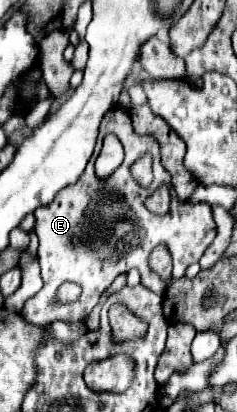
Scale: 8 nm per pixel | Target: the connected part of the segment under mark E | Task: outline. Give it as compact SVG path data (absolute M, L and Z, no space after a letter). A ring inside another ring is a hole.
M111 110L101 122L97 148L95 148L83 176L73 186L67 186L65 190L61 190L49 206L41 206L41 210L35 212L37 236L39 236L39 266L41 266L41 278L43 278L45 286L41 288L41 292L37 292L33 298L29 298L25 302L21 314L27 322L31 322L35 326L45 326L45 324L51 324L55 320L65 320L65 322L85 320L89 316L89 312L93 310L93 306L97 304L99 296L111 286L111 282L119 274L127 273L129 268L137 268L141 284L154 293L163 296L165 294L165 282L159 276L155 276L147 266L147 258L149 258L151 250L159 244L167 244L167 248L169 248L173 265L172 278L174 279L183 278L189 264L199 262L205 248L217 236L217 228L215 228L215 222L213 222L213 216L211 216L211 208L205 202L197 202L197 204L181 202L177 198L177 194L171 192L169 214L165 214L165 216L151 214L143 206L143 200L149 194L153 194L161 182L171 186L169 172L161 166L161 156L159 156L159 150L157 150L157 142L153 142L151 138L139 138L133 132L131 118L129 118L127 112ZM107 134L115 134L121 140L123 150L125 150L125 160L119 166L119 170L107 182L99 182L97 176L95 176L95 160L99 156L103 138ZM143 154L151 154L153 160L159 164L159 174L153 174L153 184L149 188L141 188L131 174L131 164L137 158L141 158ZM99 196L119 198L121 204L123 204L123 210L119 214L115 212L115 218L109 220L111 224L105 222ZM115 222L125 222L127 232L115 232ZM63 282L75 282L75 284L81 286L81 296L79 296L77 302L69 302L69 304L59 302L57 304L57 290ZM95 284L105 284L105 290L97 290Z

